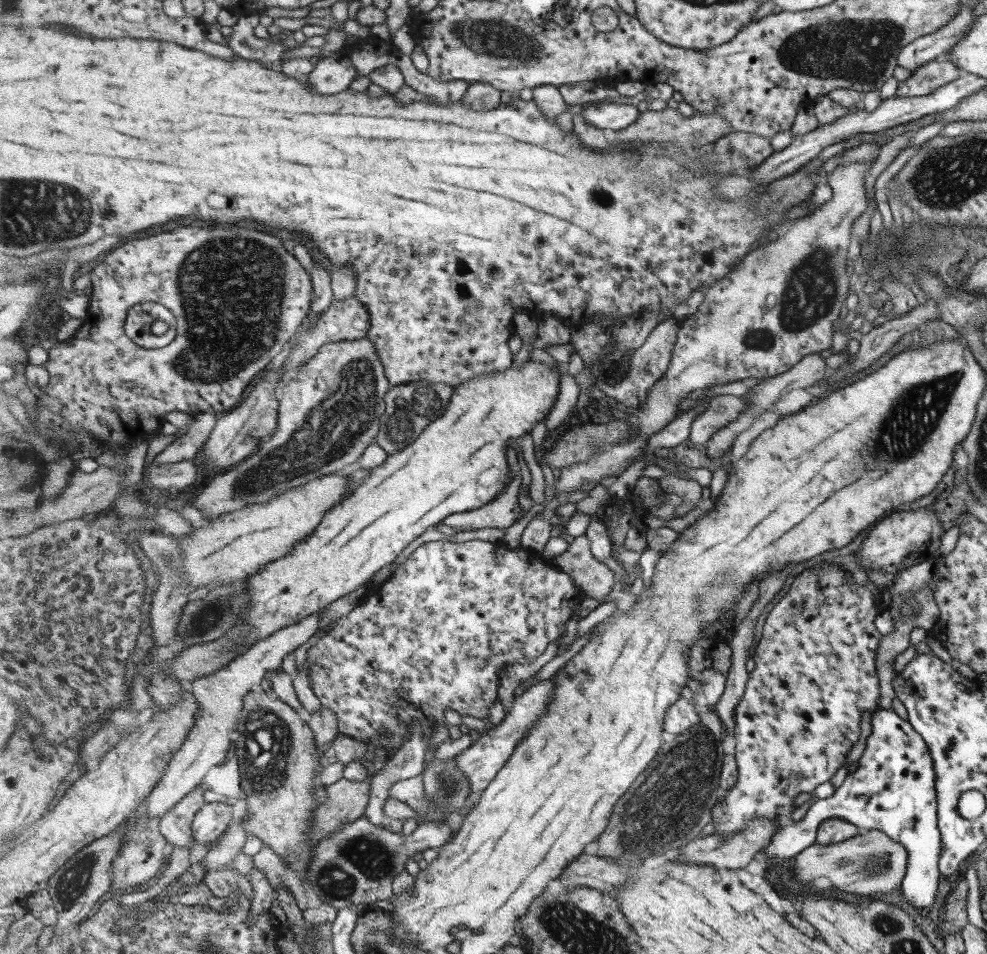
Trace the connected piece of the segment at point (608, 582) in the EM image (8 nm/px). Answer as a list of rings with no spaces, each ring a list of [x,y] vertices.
[[[585,535],[575,538],[562,555],[555,558],[545,556],[545,559],[561,571],[571,574],[586,594],[600,598],[601,604],[602,598],[616,592],[618,583],[615,580],[615,572],[591,554],[591,542]]]

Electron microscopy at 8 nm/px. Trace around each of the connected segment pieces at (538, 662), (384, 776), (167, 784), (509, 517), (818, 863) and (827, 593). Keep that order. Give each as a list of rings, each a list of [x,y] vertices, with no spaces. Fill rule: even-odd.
[[[559,638],[547,646],[547,650],[536,658],[531,664],[512,664],[507,665],[504,672],[499,674],[499,701],[502,706],[505,706],[505,710],[509,711],[515,700],[513,697],[513,691],[516,689],[520,681],[530,679],[542,668],[547,662],[556,656],[557,646],[559,645]]]
[[[413,720],[407,740],[401,744],[387,766],[371,776],[371,792],[365,816],[375,824],[385,825],[389,819],[383,812],[389,797],[389,788],[398,780],[408,779],[422,772],[422,763],[427,739],[422,726]]]
[[[321,610],[302,618],[299,624],[287,626],[271,634],[269,638],[257,642],[251,650],[240,654],[227,667],[190,682],[190,691],[197,698],[200,711],[196,714],[196,725],[184,740],[182,747],[173,755],[165,775],[157,783],[148,798],[148,814],[164,817],[176,804],[179,804],[191,791],[201,785],[209,770],[223,764],[231,750],[231,741],[237,734],[239,716],[244,709],[249,692],[258,689],[263,676],[268,671],[281,670],[283,657],[303,646],[315,636],[321,624]]]
[[[517,475],[508,489],[495,500],[481,508],[452,514],[440,523],[450,527],[469,526],[475,530],[478,528],[501,528],[501,530],[511,528],[517,520],[525,518],[525,514],[527,514],[519,502],[521,486],[523,486],[521,475]]]
[[[868,830],[865,835],[853,835],[842,843],[821,846],[810,844],[798,852],[793,864],[793,876],[799,884],[811,886],[817,881],[836,890],[843,890],[855,896],[873,896],[877,892],[887,892],[901,884],[906,869],[906,850],[878,830]]]
[[[823,562],[823,569],[815,571],[815,569],[805,568],[805,566],[797,568],[797,573],[784,596],[769,610],[761,626],[761,636],[755,644],[753,650],[753,663],[755,668],[750,673],[749,683],[746,687],[746,692],[736,708],[735,720],[736,729],[734,730],[734,738],[736,739],[736,762],[739,768],[738,783],[731,789],[721,793],[721,797],[713,807],[713,821],[716,825],[715,835],[719,835],[722,839],[726,839],[735,833],[741,832],[753,820],[753,817],[768,818],[774,823],[779,823],[780,826],[789,825],[791,820],[791,812],[795,808],[791,805],[793,798],[800,792],[812,792],[816,786],[823,784],[829,780],[833,774],[845,763],[847,752],[850,750],[853,743],[859,738],[859,720],[861,713],[865,710],[871,714],[879,707],[879,683],[875,674],[875,654],[877,645],[881,640],[881,635],[874,627],[874,617],[887,608],[883,608],[879,602],[875,600],[876,592],[880,586],[873,584],[871,581],[863,585],[853,583],[853,578],[850,575],[850,583],[843,583],[845,572],[835,567],[828,565],[829,562]]]

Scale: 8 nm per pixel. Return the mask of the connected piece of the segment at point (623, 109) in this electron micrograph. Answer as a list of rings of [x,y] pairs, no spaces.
[[[595,101],[573,109],[574,115],[577,115],[579,111],[582,112],[582,116],[588,124],[597,128],[613,130],[630,127],[641,114],[634,104],[617,104],[605,101]]]

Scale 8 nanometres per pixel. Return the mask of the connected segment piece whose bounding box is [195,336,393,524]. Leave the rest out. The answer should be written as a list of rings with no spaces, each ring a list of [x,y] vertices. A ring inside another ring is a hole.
[[[367,336],[359,340],[340,340],[339,342],[328,342],[320,348],[320,352],[305,364],[303,368],[296,374],[296,378],[289,380],[288,384],[281,390],[280,395],[280,412],[278,414],[279,424],[276,432],[266,440],[263,445],[253,454],[253,456],[247,458],[240,464],[226,470],[223,474],[216,475],[207,484],[205,484],[205,490],[197,496],[195,504],[204,512],[204,523],[209,524],[211,521],[222,517],[223,515],[241,510],[250,504],[264,503],[282,492],[289,490],[293,487],[303,486],[306,482],[313,479],[324,477],[325,475],[337,472],[341,468],[345,468],[347,464],[353,464],[358,462],[361,458],[361,454],[371,446],[371,443],[375,441],[375,437],[379,434],[381,428],[381,422],[386,411],[386,394],[388,390],[392,388],[392,383],[387,378],[384,363],[380,359],[380,355],[377,352],[376,346],[371,342],[371,339]]]

